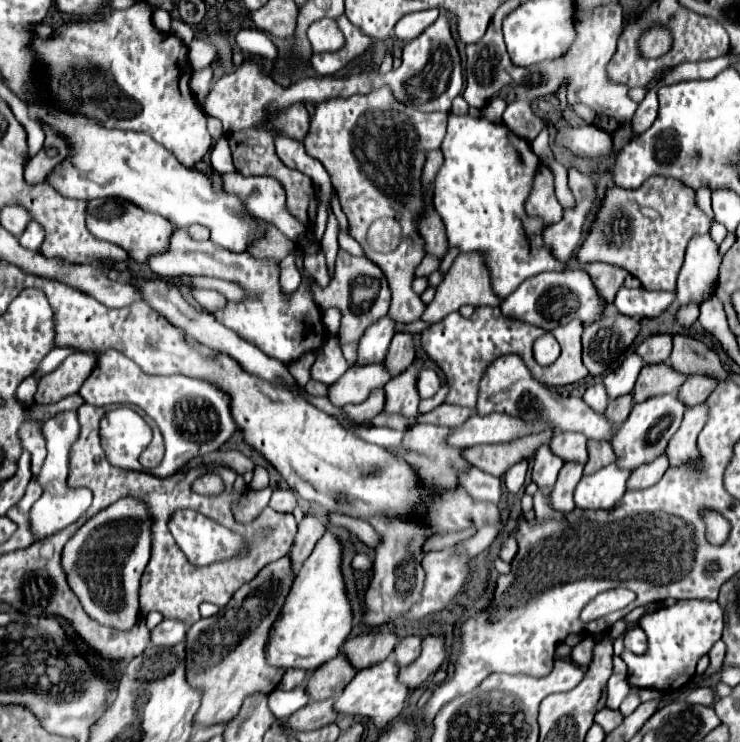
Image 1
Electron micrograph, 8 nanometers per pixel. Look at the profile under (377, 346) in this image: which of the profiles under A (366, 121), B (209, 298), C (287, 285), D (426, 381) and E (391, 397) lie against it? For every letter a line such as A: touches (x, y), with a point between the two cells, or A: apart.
A: touches (391, 318)
B: apart
C: apart
D: apart
E: apart

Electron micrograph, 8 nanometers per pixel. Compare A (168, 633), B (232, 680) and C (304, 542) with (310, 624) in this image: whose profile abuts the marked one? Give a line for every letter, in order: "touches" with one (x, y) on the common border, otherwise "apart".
A: apart
B: touches (272, 626)
C: touches (311, 553)

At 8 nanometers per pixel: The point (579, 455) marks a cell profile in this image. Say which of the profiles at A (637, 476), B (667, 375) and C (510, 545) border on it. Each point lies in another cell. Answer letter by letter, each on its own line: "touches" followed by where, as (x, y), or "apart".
A: apart
B: apart
C: apart

